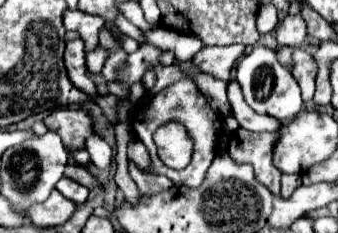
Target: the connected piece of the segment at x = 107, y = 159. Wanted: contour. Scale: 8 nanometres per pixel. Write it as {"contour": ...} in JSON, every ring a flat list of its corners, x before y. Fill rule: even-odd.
{"contour":[[94,135,94,139,90,139,90,143,86,143,86,151,90,153,90,159,98,169,110,169,112,167,114,151,102,137]]}

